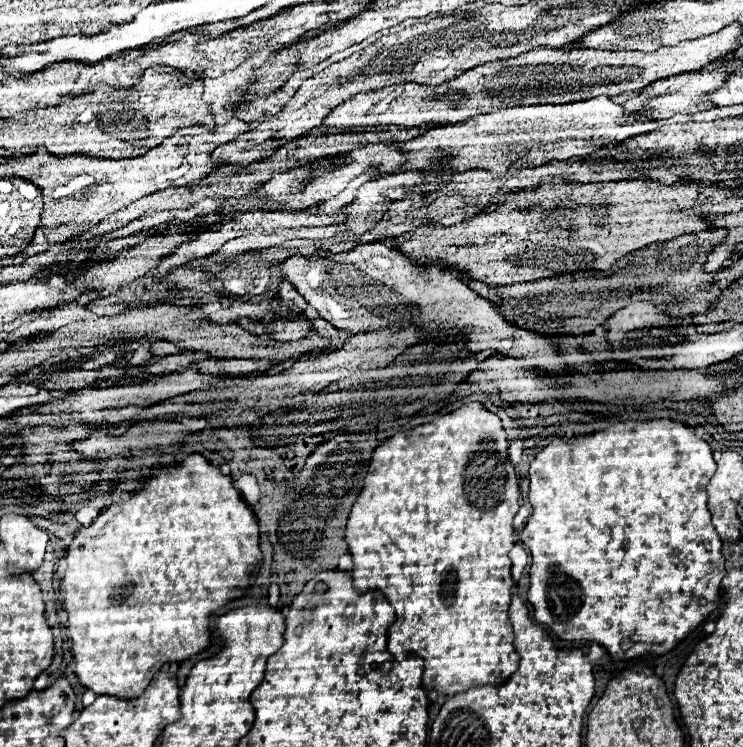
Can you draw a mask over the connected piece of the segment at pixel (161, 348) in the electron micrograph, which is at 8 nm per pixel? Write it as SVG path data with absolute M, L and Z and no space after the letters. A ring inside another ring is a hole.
M157 340L157 342L153 342L153 346L151 346L151 352L153 352L155 356L163 358L163 356L167 356L167 354L175 354L175 346L173 346L171 342Z

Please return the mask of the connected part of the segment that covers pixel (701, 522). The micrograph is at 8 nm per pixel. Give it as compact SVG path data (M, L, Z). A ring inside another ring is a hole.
M614 420L609 424L607 430L601 430L601 432L589 434L589 436L575 436L575 438L571 438L571 440L567 440L567 438L553 438L551 444L549 444L545 450L541 450L541 452L535 456L535 460L531 462L531 466L529 466L529 480L531 480L529 502L531 502L531 506L533 506L533 514L531 514L527 526L525 526L523 534L521 534L521 542L529 548L531 558L533 558L531 568L529 568L531 586L529 586L529 596L527 596L529 604L533 606L533 618L535 618L537 622L549 626L549 628L557 634L557 638L561 638L561 640L569 640L569 642L573 642L573 640L589 640L589 642L597 642L597 644L603 646L603 648L611 654L611 658L617 660L617 662L619 662L619 660L633 660L633 658L639 658L639 656L645 656L645 654L661 656L661 654L671 652L681 640L687 638L689 632L693 632L693 630L695 630L695 628L697 628L697 626L699 626L699 624L701 624L701 622L703 622L703 620L705 620L705 618L717 608L719 598L721 598L721 580L727 576L727 570L725 570L725 558L723 558L723 554L721 554L721 544L723 544L723 542L719 540L719 534L715 532L715 528L713 528L713 524L711 524L711 512L709 512L709 508L707 508L707 490L705 490L705 488L707 488L709 480L713 478L713 474L715 474L715 460L713 460L713 452L711 452L711 448L709 448L709 444L707 444L705 440L697 438L695 432L693 432L693 428L683 426L683 424L679 424L679 422L673 422L673 420L651 420L651 422Z

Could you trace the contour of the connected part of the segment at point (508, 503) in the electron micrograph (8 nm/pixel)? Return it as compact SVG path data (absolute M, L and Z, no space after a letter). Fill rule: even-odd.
M477 402L467 404L465 408L459 408L457 412L451 412L449 416L441 416L431 424L423 424L423 426L415 426L413 430L399 432L397 436L389 438L385 444L375 448L367 476L365 476L365 488L359 494L357 504L353 506L349 522L347 522L345 540L349 544L349 550L355 562L351 576L353 576L353 584L357 592L369 592L369 586L377 586L377 590L383 592L383 596L391 602L397 614L395 622L389 626L387 650L393 654L393 658L401 658L401 660L409 656L423 658L425 668L423 668L421 686L425 690L437 690L445 696L461 694L469 688L477 688L485 684L503 684L519 668L519 654L513 648L513 628L507 616L507 610L511 604L511 588L513 588L509 550L515 544L513 518L519 510L519 482L515 478L515 468L511 466L509 456L505 454L505 450L501 450L507 446L509 446L507 434L501 428L501 420L497 418L497 414L481 408ZM481 440L493 440L493 444L497 444L497 450L481 450Z

